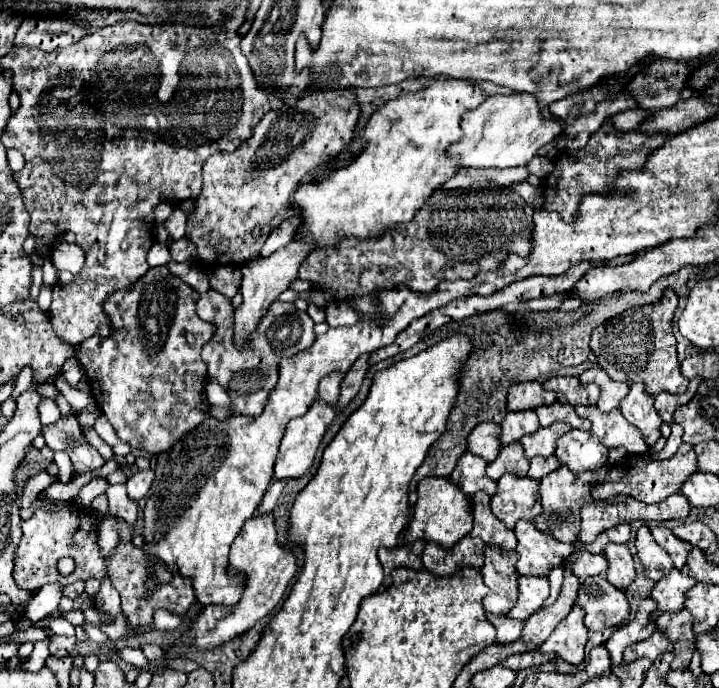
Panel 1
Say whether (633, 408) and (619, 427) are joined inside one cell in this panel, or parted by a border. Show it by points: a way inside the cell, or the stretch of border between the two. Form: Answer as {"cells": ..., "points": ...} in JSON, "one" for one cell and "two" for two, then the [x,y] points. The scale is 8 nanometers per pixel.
{"cells":"two","points":[[619,409],[622,415],[641,431],[649,448]]}

